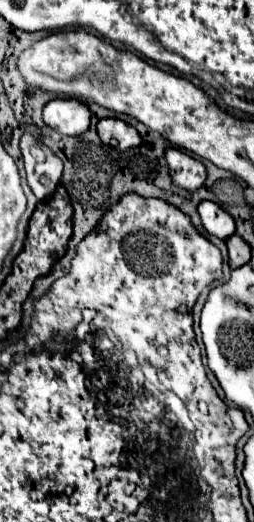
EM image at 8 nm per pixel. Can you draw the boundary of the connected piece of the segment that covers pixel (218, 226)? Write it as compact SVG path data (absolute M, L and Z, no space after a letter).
M201 202L197 208L201 222L205 226L205 230L221 240L227 240L235 234L235 222L229 214L225 214L225 210L221 210L221 206L217 206L215 202Z

